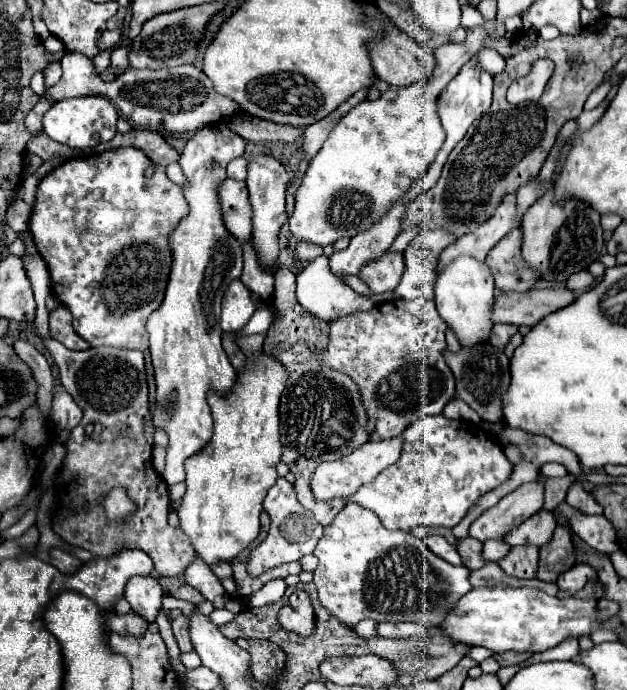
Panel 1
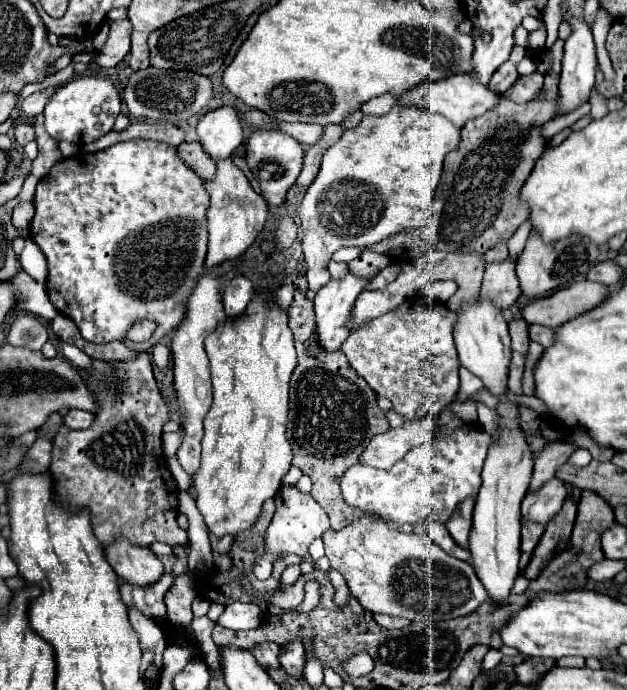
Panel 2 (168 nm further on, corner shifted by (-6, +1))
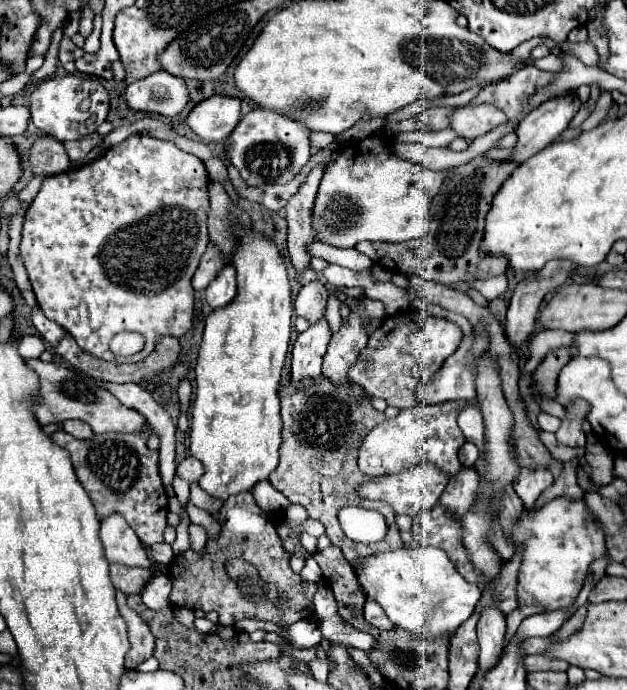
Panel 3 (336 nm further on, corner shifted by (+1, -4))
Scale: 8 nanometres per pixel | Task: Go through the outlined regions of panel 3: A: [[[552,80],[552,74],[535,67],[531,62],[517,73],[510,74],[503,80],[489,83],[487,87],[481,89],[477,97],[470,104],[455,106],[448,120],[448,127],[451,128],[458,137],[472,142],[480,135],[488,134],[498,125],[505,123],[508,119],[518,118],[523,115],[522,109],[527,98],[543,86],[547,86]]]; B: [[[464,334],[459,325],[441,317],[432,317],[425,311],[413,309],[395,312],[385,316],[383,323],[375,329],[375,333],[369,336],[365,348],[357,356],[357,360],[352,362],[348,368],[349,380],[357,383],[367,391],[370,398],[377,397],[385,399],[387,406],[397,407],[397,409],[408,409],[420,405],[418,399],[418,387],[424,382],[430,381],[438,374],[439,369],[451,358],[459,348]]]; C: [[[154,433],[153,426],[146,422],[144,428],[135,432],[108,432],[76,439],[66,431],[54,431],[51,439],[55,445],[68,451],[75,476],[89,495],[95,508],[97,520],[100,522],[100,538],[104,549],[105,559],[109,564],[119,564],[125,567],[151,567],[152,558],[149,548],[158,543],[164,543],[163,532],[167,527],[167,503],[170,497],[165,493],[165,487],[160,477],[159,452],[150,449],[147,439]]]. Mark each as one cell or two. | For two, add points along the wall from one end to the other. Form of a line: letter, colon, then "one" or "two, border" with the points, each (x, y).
A: two, border (470, 104), (489, 103), (496, 106), (508, 118)
B: one
C: two, border (100, 522), (110, 514), (117, 513), (148, 549)

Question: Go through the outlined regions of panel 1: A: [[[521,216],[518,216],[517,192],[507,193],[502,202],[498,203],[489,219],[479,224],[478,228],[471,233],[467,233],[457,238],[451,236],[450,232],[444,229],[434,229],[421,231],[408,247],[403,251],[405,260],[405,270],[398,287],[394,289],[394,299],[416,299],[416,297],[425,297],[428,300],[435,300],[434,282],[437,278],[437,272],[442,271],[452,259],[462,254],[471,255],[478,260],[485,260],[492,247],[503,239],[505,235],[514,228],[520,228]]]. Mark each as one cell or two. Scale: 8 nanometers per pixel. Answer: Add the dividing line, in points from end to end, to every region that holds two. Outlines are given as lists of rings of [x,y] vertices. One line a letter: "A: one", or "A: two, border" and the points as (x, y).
A: two, border (457, 240), (452, 242), (436, 259), (437, 271)

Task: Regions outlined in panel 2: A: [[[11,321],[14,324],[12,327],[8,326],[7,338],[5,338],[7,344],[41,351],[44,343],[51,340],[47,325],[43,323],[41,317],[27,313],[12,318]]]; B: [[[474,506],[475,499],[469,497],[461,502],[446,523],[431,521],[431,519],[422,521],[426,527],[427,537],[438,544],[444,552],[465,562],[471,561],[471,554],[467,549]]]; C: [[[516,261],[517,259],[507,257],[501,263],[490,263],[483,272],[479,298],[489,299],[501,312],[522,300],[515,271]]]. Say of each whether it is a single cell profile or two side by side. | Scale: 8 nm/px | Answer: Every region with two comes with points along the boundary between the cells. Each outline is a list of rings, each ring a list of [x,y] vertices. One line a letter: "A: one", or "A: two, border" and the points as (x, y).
A: one
B: two, border (445, 523), (445, 527), (451, 537), (466, 549)
C: one

